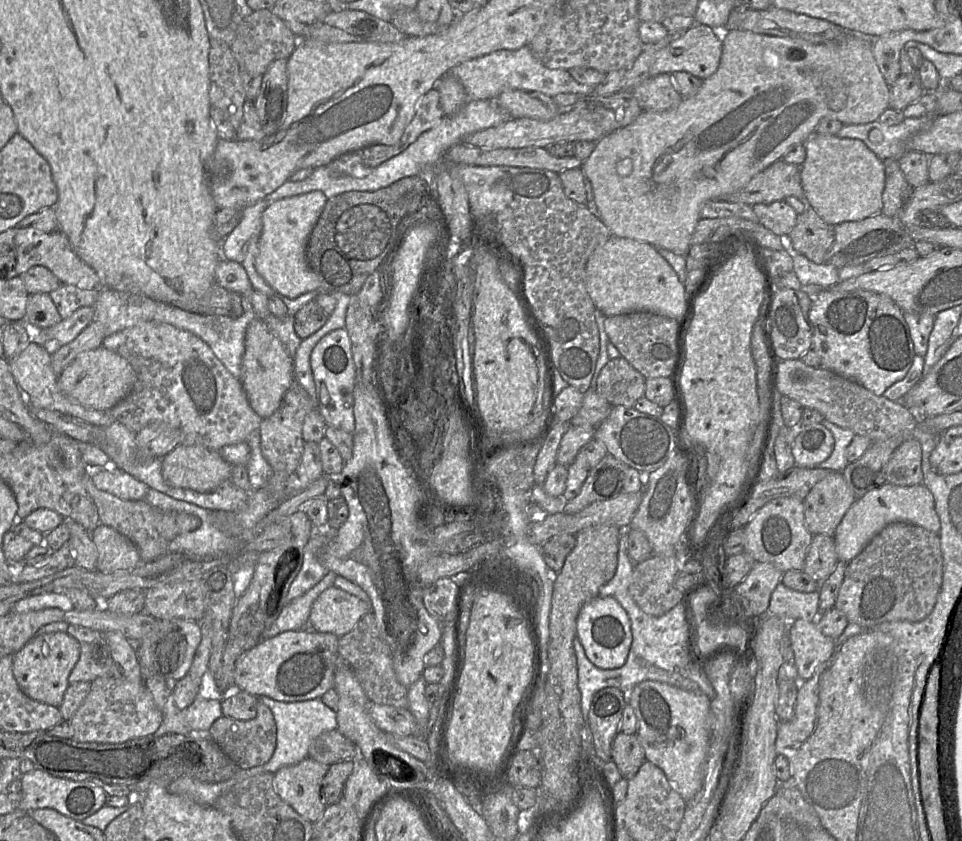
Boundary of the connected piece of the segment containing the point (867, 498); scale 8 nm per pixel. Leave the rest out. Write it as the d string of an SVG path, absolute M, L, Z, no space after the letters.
M886 482L868 491L862 498L856 499L834 532L838 559L843 562L850 562L874 536L893 522L907 522L939 533L940 520L935 509L934 496L923 483L913 486L898 486Z

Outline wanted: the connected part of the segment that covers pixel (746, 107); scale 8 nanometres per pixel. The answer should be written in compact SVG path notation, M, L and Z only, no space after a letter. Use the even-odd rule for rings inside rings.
M721 30L721 35L723 40L719 67L714 74L703 80L696 95L683 97L676 107L665 111L642 111L631 124L607 134L597 141L594 151L583 162L581 167L583 178L585 176L590 181L600 220L609 229L612 236L645 242L655 248L664 248L685 256L691 247L691 237L700 220L701 208L706 202L742 189L756 174L781 160L790 146L804 144L816 132L822 119L835 119L843 125L867 124L878 120L880 115L889 108L890 87L885 82L874 58L872 36L848 33L840 43L813 44L804 40L768 36L745 30Z

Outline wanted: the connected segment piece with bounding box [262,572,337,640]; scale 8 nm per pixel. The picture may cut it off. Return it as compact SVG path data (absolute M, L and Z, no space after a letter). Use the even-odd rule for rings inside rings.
M328 572L324 578L301 597L284 606L271 626L265 630L262 640L289 631L302 630L308 624L314 601L329 587L334 586L337 574Z

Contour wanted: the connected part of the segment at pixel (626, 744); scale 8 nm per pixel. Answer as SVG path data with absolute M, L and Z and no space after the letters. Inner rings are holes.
M619 732L612 743L611 759L622 777L631 779L646 761L645 752L637 734Z

